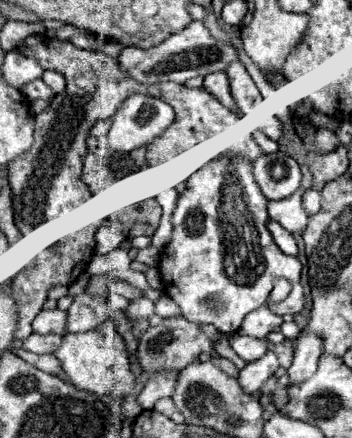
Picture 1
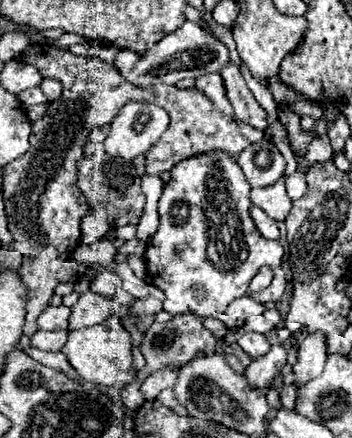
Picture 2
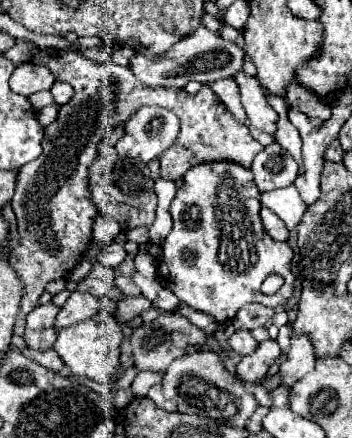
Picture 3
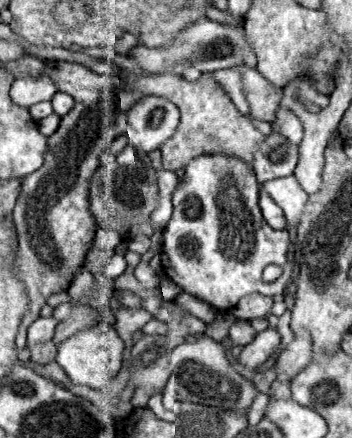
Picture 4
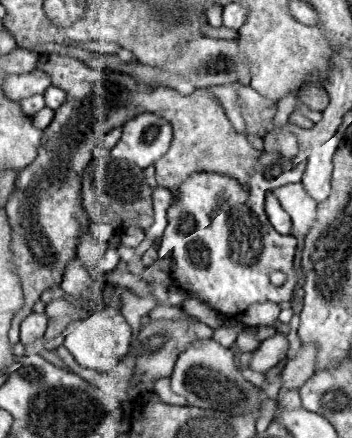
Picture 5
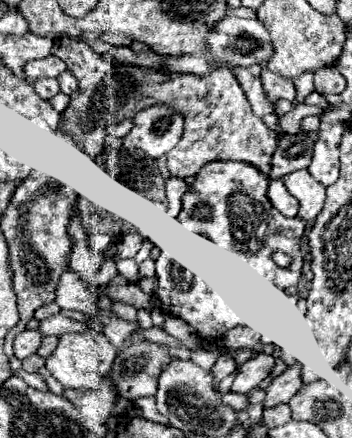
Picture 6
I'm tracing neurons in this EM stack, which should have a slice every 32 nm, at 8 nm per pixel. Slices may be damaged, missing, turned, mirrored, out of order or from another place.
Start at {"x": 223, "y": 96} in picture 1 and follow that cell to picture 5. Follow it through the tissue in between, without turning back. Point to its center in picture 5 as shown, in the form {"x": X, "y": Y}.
{"x": 228, "y": 95}

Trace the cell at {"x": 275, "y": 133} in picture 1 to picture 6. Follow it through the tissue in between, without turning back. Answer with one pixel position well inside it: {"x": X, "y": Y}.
{"x": 276, "y": 88}

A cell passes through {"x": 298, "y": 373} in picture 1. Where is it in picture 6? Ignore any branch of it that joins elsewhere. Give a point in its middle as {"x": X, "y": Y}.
{"x": 286, "y": 385}

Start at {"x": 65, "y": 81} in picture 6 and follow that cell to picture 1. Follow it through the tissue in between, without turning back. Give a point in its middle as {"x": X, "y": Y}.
{"x": 56, "y": 81}

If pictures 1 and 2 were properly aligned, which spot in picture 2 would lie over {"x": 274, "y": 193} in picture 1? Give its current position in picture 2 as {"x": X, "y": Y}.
{"x": 257, "y": 181}

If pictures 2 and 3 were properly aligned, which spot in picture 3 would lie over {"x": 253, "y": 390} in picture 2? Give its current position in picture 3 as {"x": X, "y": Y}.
{"x": 242, "y": 387}

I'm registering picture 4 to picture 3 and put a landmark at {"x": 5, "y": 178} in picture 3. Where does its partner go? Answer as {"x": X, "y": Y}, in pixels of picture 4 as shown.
{"x": 5, "y": 189}

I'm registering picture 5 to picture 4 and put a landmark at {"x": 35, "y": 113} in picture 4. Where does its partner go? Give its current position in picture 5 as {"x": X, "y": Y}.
{"x": 28, "y": 107}

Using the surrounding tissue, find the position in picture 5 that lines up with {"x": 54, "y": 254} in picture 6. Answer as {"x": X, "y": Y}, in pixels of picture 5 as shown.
{"x": 61, "y": 239}

